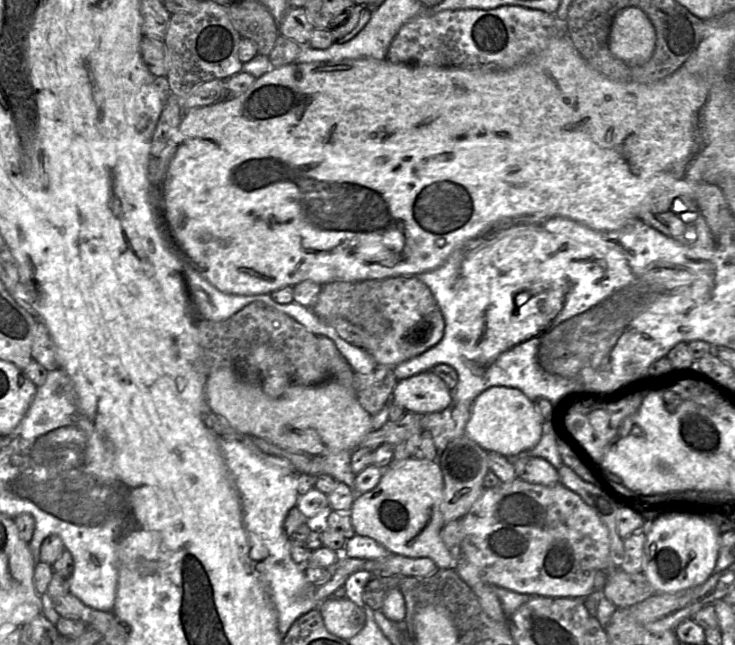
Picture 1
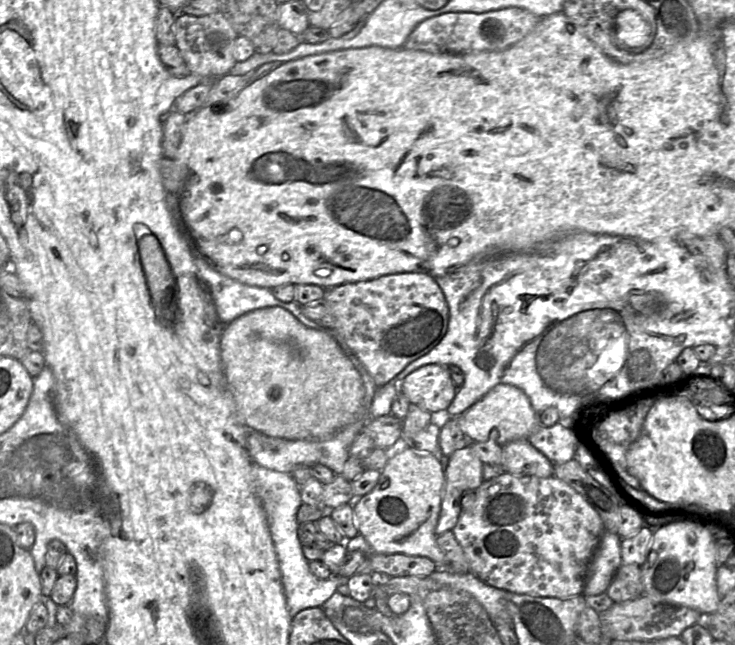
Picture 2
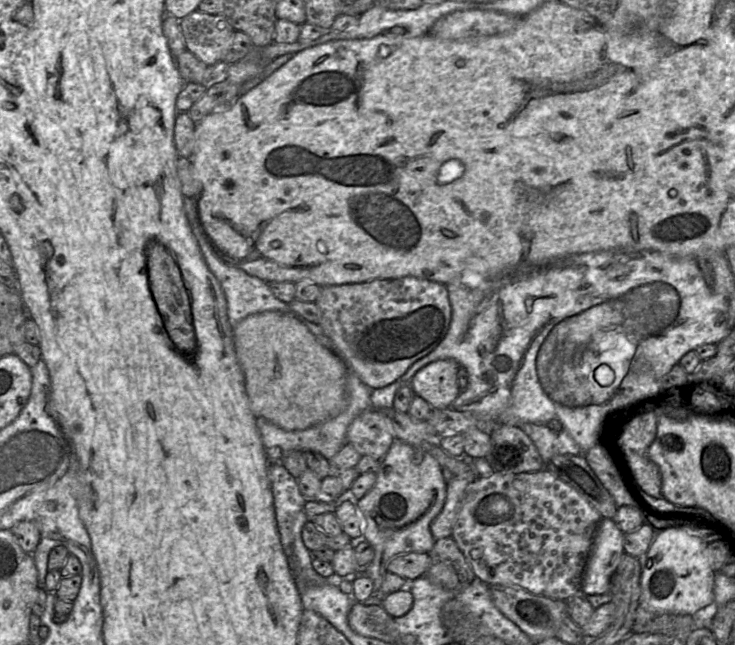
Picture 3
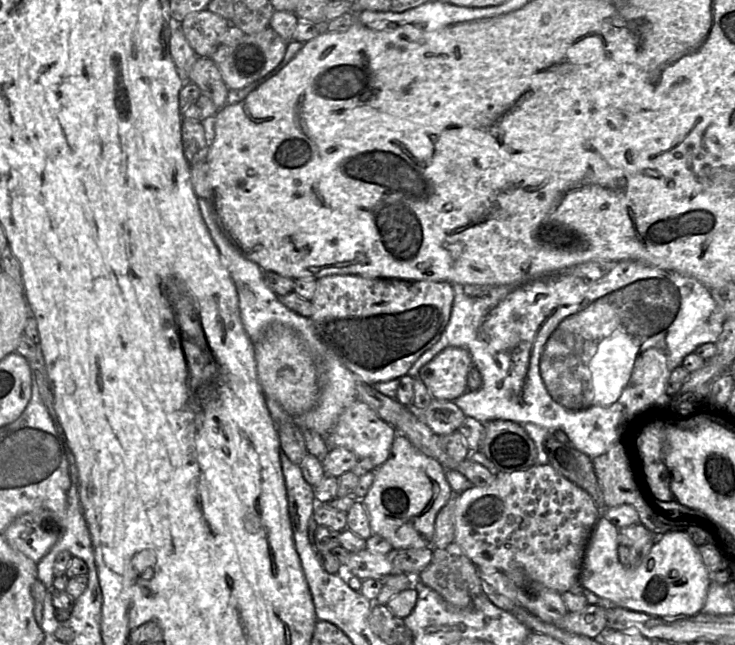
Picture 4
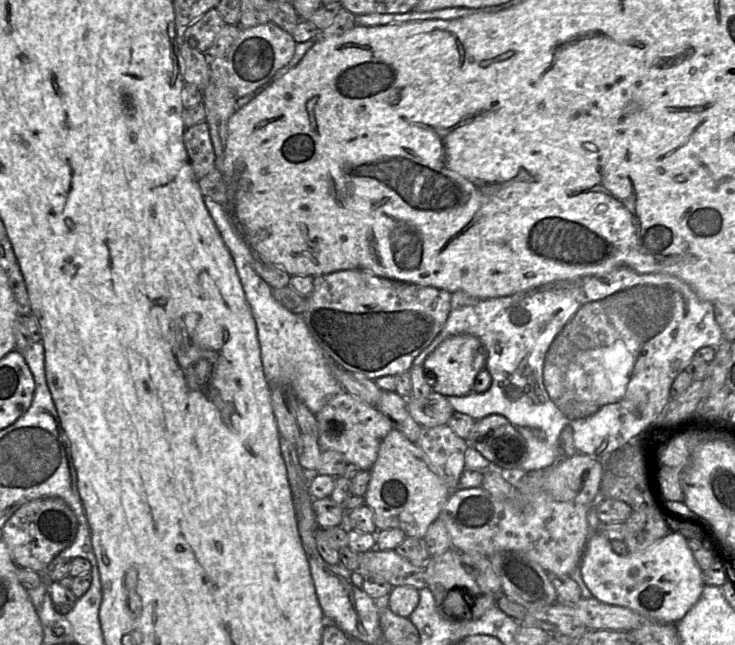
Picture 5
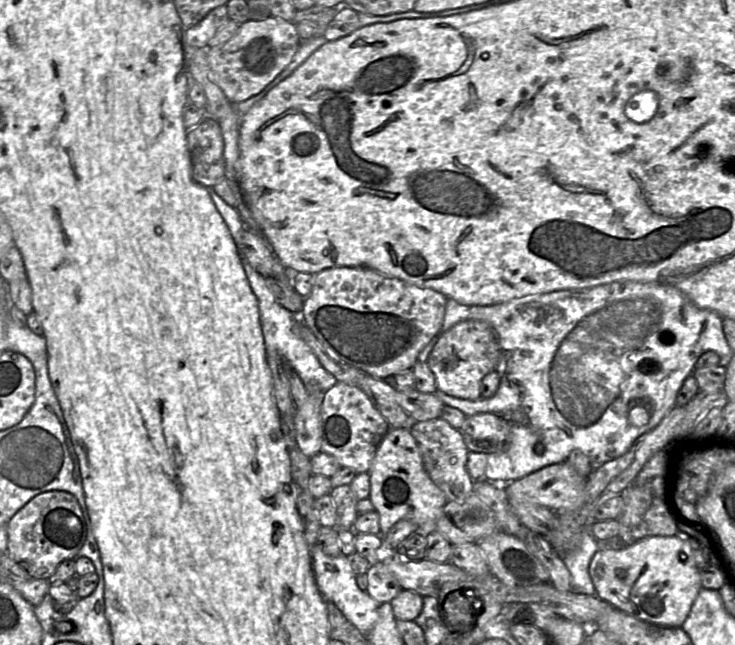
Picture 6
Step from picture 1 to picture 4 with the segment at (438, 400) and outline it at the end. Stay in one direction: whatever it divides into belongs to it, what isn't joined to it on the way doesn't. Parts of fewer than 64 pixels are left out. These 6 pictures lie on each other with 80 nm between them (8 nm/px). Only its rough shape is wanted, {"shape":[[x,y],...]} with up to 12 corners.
{"shape":[[447,347],[418,376],[433,398],[468,390],[468,350]]}

